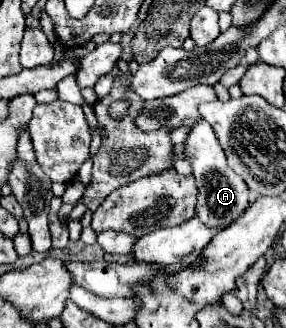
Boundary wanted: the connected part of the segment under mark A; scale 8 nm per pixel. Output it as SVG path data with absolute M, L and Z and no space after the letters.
M199 121L197 125L191 127L191 133L187 137L187 149L189 153L189 161L193 167L193 175L197 181L197 207L195 207L195 215L215 233L219 233L221 229L225 229L227 225L231 225L231 221L237 221L243 211L249 207L249 187L247 183L227 165L225 153L217 141L215 131L211 129L211 125L207 121Z

